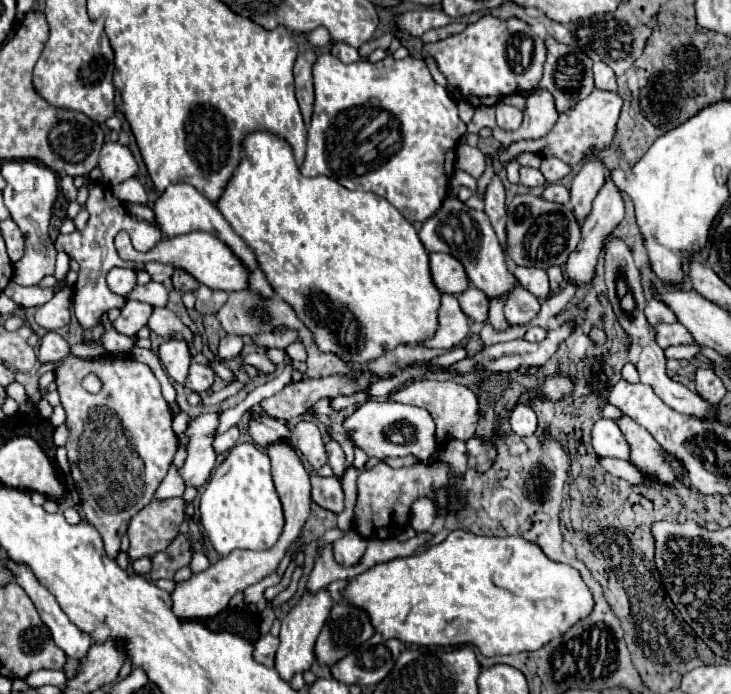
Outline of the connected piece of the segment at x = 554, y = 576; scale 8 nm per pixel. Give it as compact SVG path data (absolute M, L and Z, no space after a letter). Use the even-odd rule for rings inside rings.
M453 530L441 544L437 546L429 546L427 550L423 550L421 554L413 554L413 556L407 556L407 558L393 558L389 562L383 562L383 564L377 564L369 570L365 570L363 574L359 574L357 578L353 578L347 588L343 590L343 596L347 600L351 600L353 604L359 604L359 608L367 610L367 614L371 616L371 624L373 628L387 636L387 638L397 638L397 640L403 640L405 644L417 644L417 646L455 646L455 644L473 644L479 648L479 652L483 656L497 656L497 654L517 654L517 652L525 652L525 650L539 650L543 648L547 642L551 642L553 638L559 638L563 636L575 622L579 620L585 620L595 602L593 602L593 594L591 590L587 588L587 584L583 582L581 574L571 568L569 564L561 564L561 562L553 562L549 560L543 550L521 538L521 536L475 536L471 532L465 532L465 530Z

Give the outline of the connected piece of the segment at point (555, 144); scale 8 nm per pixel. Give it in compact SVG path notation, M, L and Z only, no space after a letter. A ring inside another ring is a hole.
M595 88L591 92L591 96L581 100L571 112L561 114L557 124L551 128L551 132L547 136L543 136L539 140L523 140L523 142L515 142L511 146L505 146L499 158L505 160L505 162L511 162L519 152L535 152L535 154L545 156L545 158L555 156L555 158L567 162L569 166L573 166L573 164L577 164L579 160L583 160L587 156L585 152L589 148L599 150L599 148L605 148L605 146L611 144L621 106L623 106L623 100L617 92L605 92L605 90Z

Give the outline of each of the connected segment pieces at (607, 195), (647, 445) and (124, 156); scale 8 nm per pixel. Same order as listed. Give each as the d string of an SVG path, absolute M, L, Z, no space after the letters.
M607 176L605 184L601 186L597 198L593 200L593 210L591 214L585 218L585 222L581 224L581 242L577 246L575 252L571 252L569 260L567 260L567 276L569 280L577 282L577 284L587 284L593 276L595 276L595 264L597 264L597 256L603 250L605 238L615 230L615 226L623 220L623 198L621 198L621 190L615 186L615 182Z
M629 416L617 418L615 424L623 432L631 448L629 462L641 470L647 482L657 482L667 488L673 488L677 480L687 478L683 464L675 456L665 452L657 444L657 440L647 430L643 430L639 424L635 424Z
M105 142L100 151L98 167L103 172L103 182L115 186L137 172L137 162L131 150L119 142Z

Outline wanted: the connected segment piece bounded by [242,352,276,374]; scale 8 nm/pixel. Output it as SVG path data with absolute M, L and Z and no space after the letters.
M254 352L242 356L242 360L245 364L256 367L260 372L264 374L271 373L275 370L275 364L270 361L264 353Z

